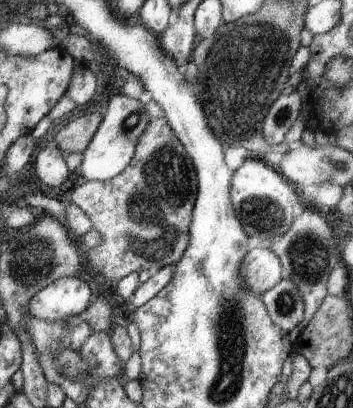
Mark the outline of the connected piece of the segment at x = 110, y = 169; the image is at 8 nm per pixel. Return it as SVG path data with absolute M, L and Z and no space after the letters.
M124 93L114 95L109 101L94 138L90 141L87 150L83 152L80 175L88 181L107 181L126 171L134 162L140 135L145 131L149 120L150 117L140 99Z

